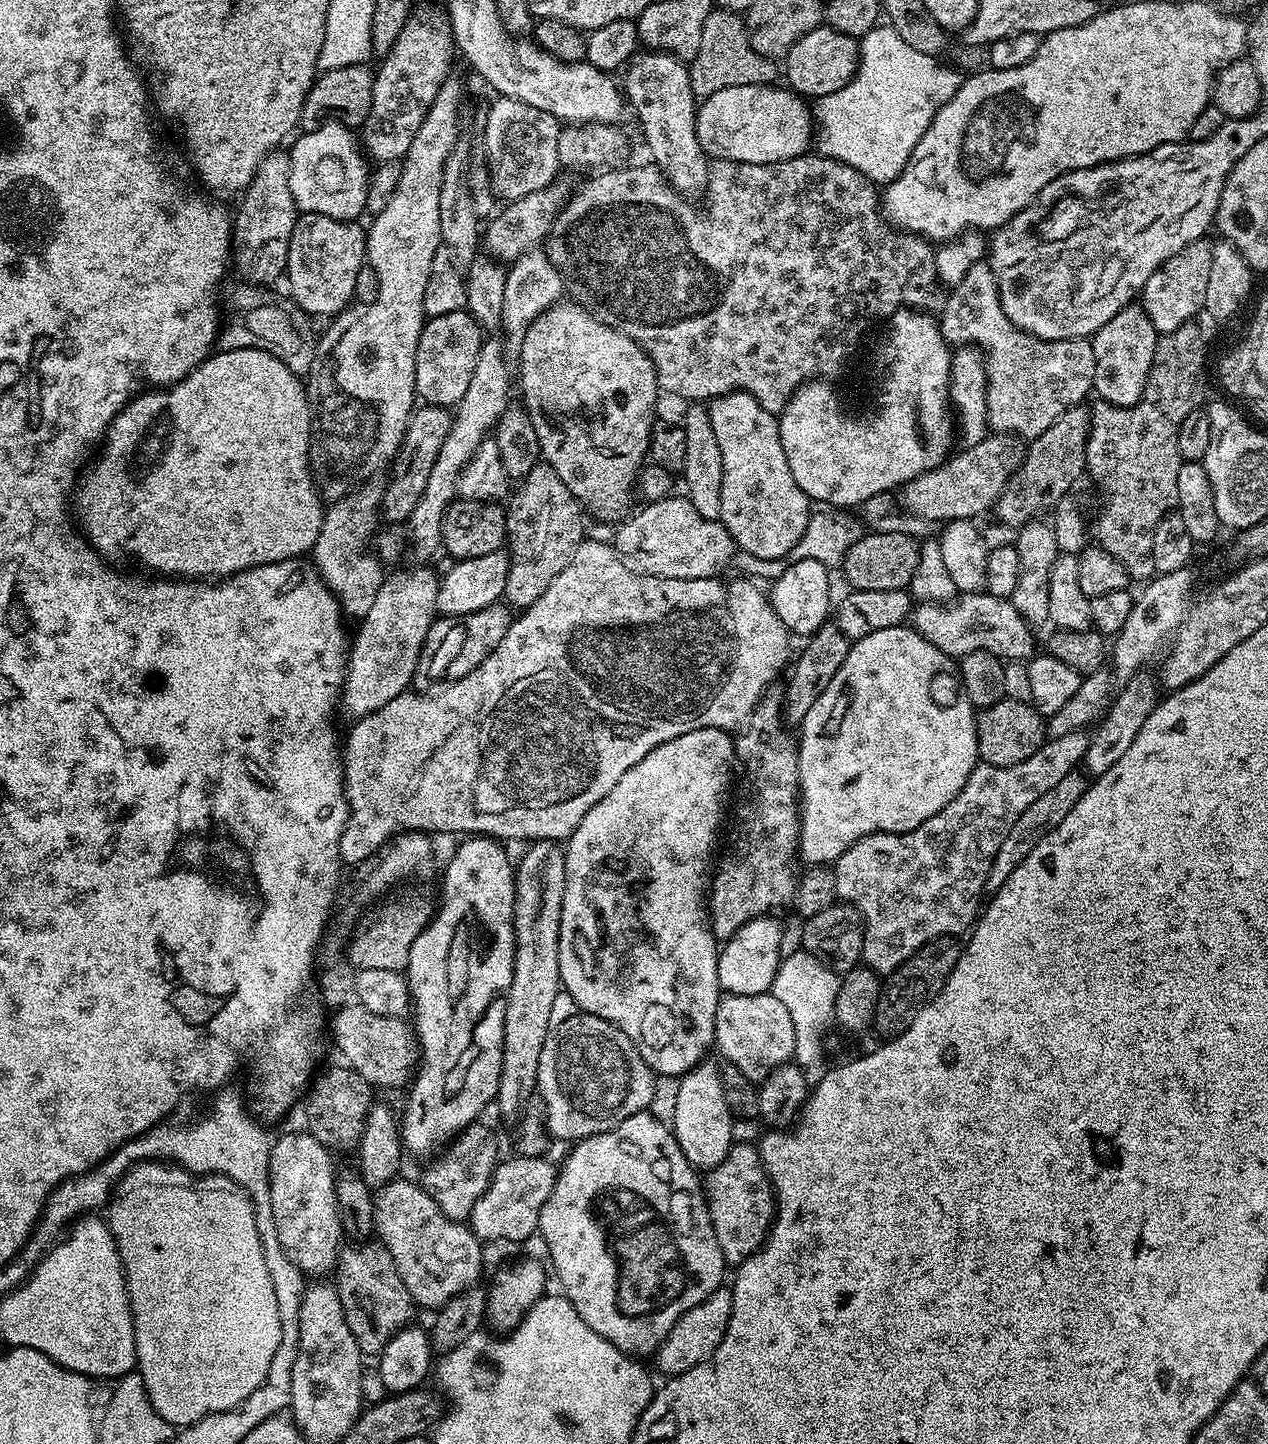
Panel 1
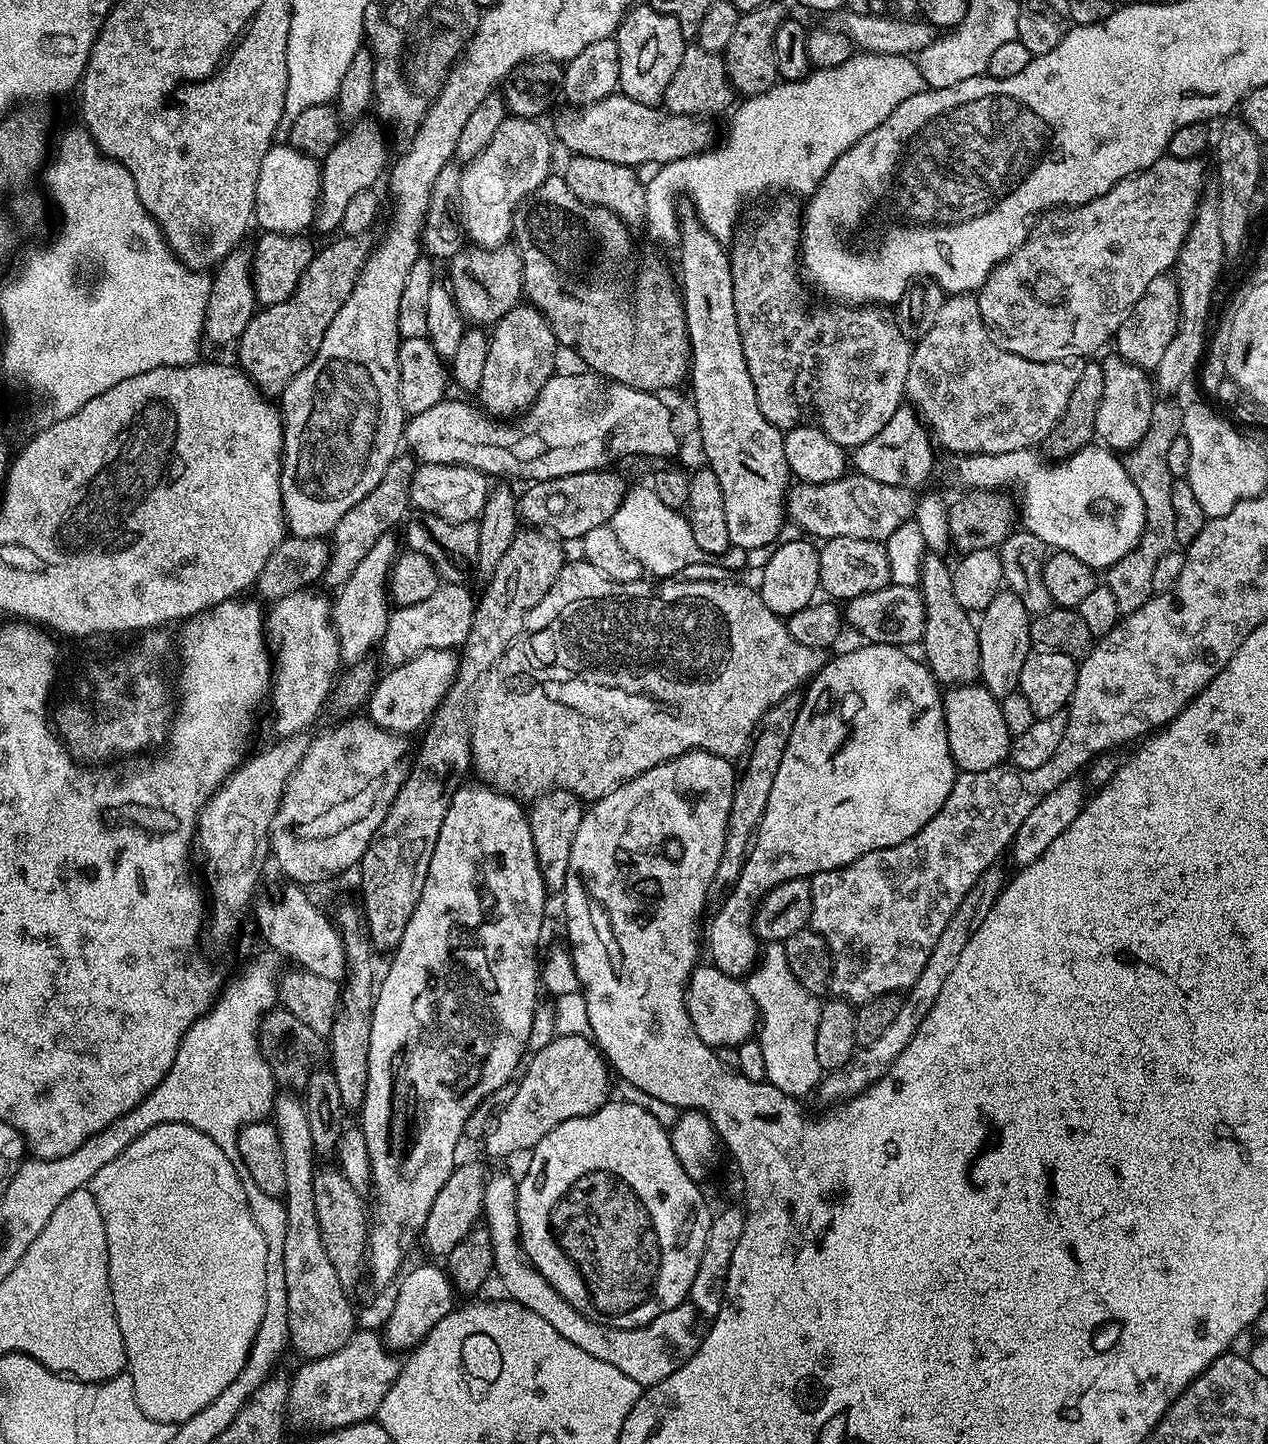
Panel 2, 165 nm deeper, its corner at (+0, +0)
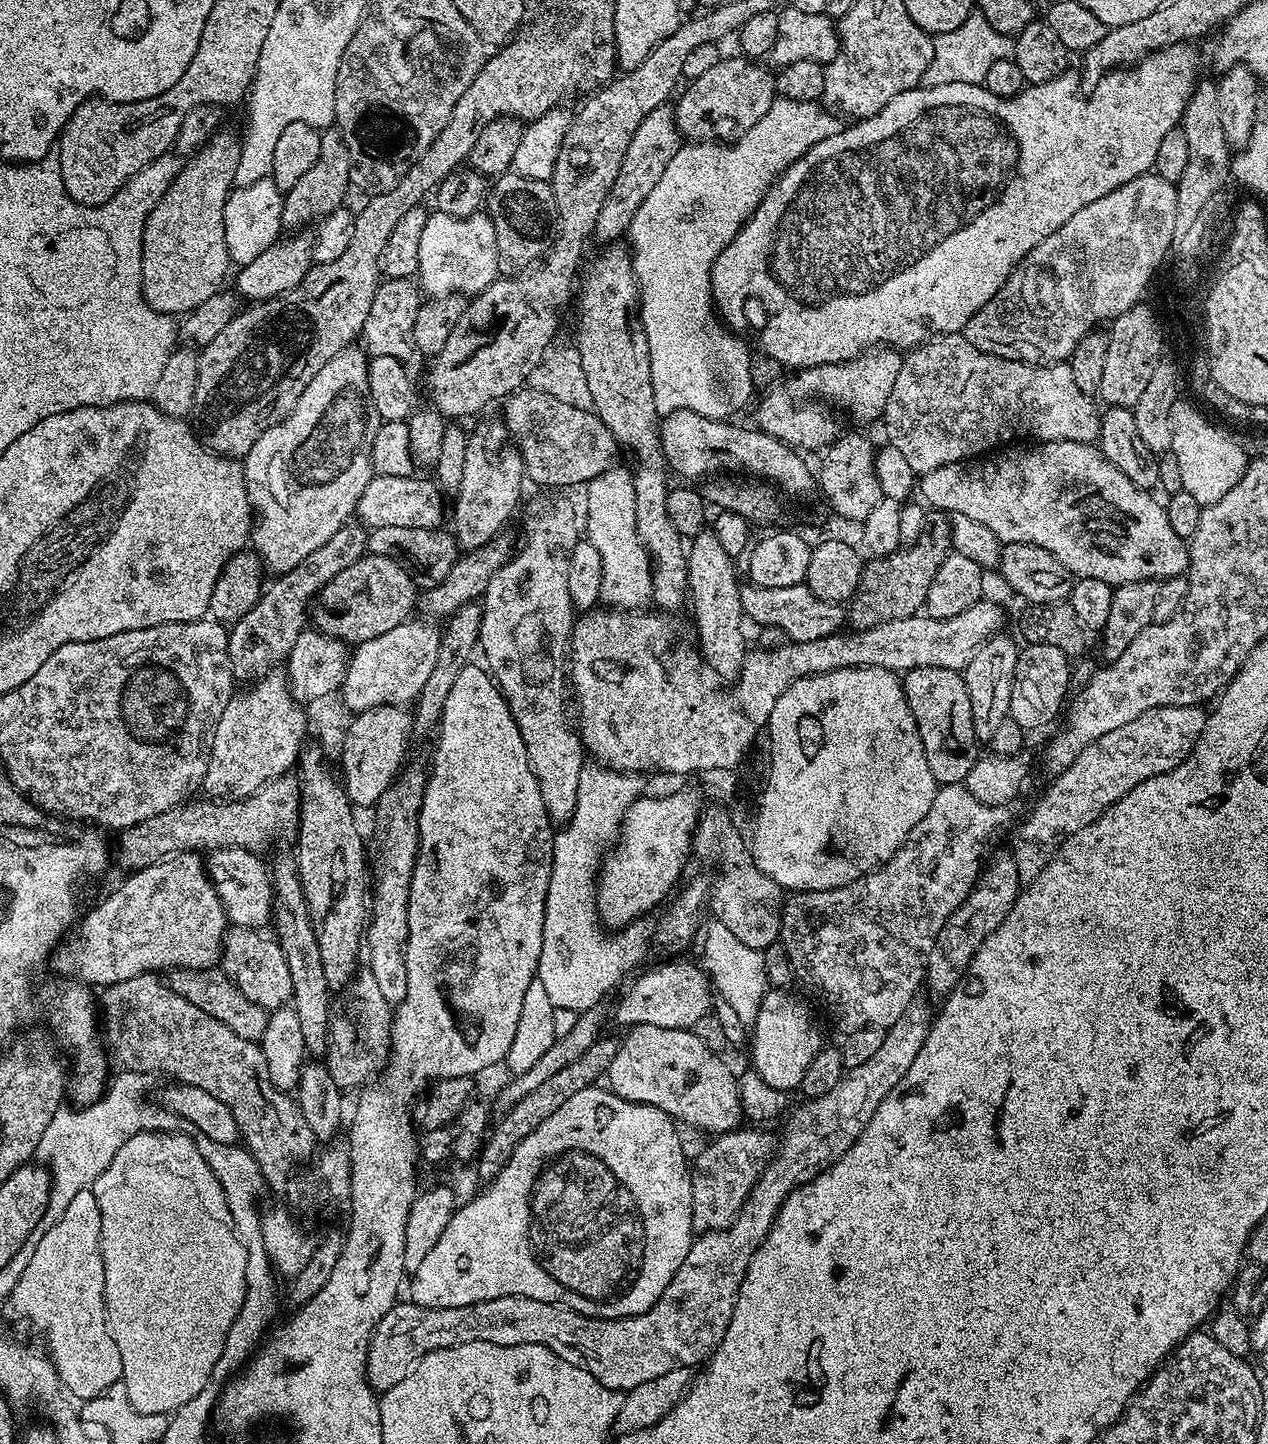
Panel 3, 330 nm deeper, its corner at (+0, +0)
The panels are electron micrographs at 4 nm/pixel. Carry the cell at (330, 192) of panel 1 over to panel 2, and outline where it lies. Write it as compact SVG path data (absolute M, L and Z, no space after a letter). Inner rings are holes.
M287 142L273 143L258 170L255 223L260 223L264 232L300 234L307 224L309 227L313 223L319 203L320 164L317 157L307 156Z

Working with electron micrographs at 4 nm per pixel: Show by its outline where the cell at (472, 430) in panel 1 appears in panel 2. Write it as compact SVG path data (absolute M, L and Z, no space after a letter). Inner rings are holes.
M392 534L380 536L378 542L374 542L366 558L354 566L354 574L350 574L350 578L346 578L346 582L340 585L335 593L336 600L334 596L331 601L330 623L336 631L340 659L345 665L363 661L368 650L379 645L380 639L384 637L390 615L388 577L398 555L394 537Z

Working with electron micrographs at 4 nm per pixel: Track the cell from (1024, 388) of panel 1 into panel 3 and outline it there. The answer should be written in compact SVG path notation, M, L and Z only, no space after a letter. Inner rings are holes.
M945 334L911 349L904 356L902 366L898 370L898 378L894 378L894 390L890 390L890 398L884 407L882 425L884 424L884 432L888 435L887 443L902 453L902 458L906 458L906 463L910 466L912 472L923 474L934 470L938 466L958 464L973 458L983 457L985 454L991 453L1001 446L1011 445L1013 442L1069 440L1070 442L1090 444L1099 441L1101 413L1098 411L1098 408L1096 412L1095 403L1097 404L1097 401L1093 397L1082 394L1082 390L1078 390L1078 386L1074 382L1074 374L1068 368L1067 363L1057 362L1041 366L1039 364L1026 364L1022 360L1004 360L1000 356L986 354L982 350L978 350L978 346L970 346L970 342L962 334Z

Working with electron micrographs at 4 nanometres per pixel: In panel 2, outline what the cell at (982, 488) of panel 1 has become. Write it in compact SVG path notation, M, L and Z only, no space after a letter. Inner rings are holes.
M845 474L836 480L821 484L796 482L786 493L786 516L791 523L793 520L804 531L801 533L820 542L834 538L866 538L883 542L890 538L890 534L894 534L894 530L898 530L900 523L913 519L914 492L911 488L886 486L886 482L874 482L874 478L866 478L859 474Z

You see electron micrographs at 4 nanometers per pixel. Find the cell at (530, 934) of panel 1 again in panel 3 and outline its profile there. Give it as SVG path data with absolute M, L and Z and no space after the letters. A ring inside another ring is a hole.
M544 500L541 504L536 504L528 512L528 529L524 532L524 545L519 545L518 551L511 560L490 578L482 597L482 626L480 627L479 651L484 652L483 663L487 671L491 673L497 684L500 686L500 693L504 695L504 701L508 703L510 714L516 719L518 730L522 734L522 742L526 746L526 758L530 762L530 770L534 770L534 778L538 778L538 790L542 790L542 802L546 802L548 817L553 825L563 826L568 823L575 814L575 802L578 800L579 772L586 764L586 749L584 742L580 738L580 733L575 727L568 725L568 700L570 704L570 688L566 683L566 669L570 664L570 645L572 643L572 625L574 623L574 605L570 598L568 583L570 582L570 558L574 555L574 546L582 538L582 528L576 525L576 512L572 509L572 504L568 500Z

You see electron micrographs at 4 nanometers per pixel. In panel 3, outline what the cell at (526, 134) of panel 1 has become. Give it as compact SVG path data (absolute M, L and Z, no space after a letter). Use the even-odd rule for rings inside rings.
M477 211L468 218L456 218L446 213L429 213L418 248L417 279L425 295L476 296L499 277L497 231L491 218Z

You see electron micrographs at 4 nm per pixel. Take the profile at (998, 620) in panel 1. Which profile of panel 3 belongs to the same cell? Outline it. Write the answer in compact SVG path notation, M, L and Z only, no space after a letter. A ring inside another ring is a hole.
M744 582L740 586L740 598L745 617L751 623L753 620L756 626L776 628L783 632L789 641L798 644L832 636L841 631L846 624L845 605L834 600L818 598L814 590L810 590L805 583L760 588L754 583Z

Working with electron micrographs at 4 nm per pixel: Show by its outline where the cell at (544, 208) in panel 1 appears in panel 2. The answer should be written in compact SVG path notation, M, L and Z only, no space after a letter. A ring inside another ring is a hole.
M464 246L460 249L460 252L454 254L451 259L447 261L446 266L448 266L448 277L446 277L447 283L450 285L450 291L456 298L457 305L462 313L463 319L465 321L471 322L473 320L473 325L476 326L492 326L495 325L497 320L501 320L511 308L516 307L517 304L521 303L522 297L524 296L524 275L522 274L522 258L520 257L520 252L515 248L515 246L503 246L498 248L482 248L477 246Z

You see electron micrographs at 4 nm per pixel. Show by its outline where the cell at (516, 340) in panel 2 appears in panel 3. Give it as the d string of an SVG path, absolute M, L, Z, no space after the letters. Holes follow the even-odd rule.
M503 423L480 424L471 429L468 445L466 446L466 463L462 469L462 482L460 489L454 493L456 509L451 509L450 520L456 523L454 535L456 543L464 550L485 548L489 542L496 539L505 531L508 519L516 512L516 503L520 500L520 491L526 485L524 459L520 457L519 447L510 439L507 427Z

